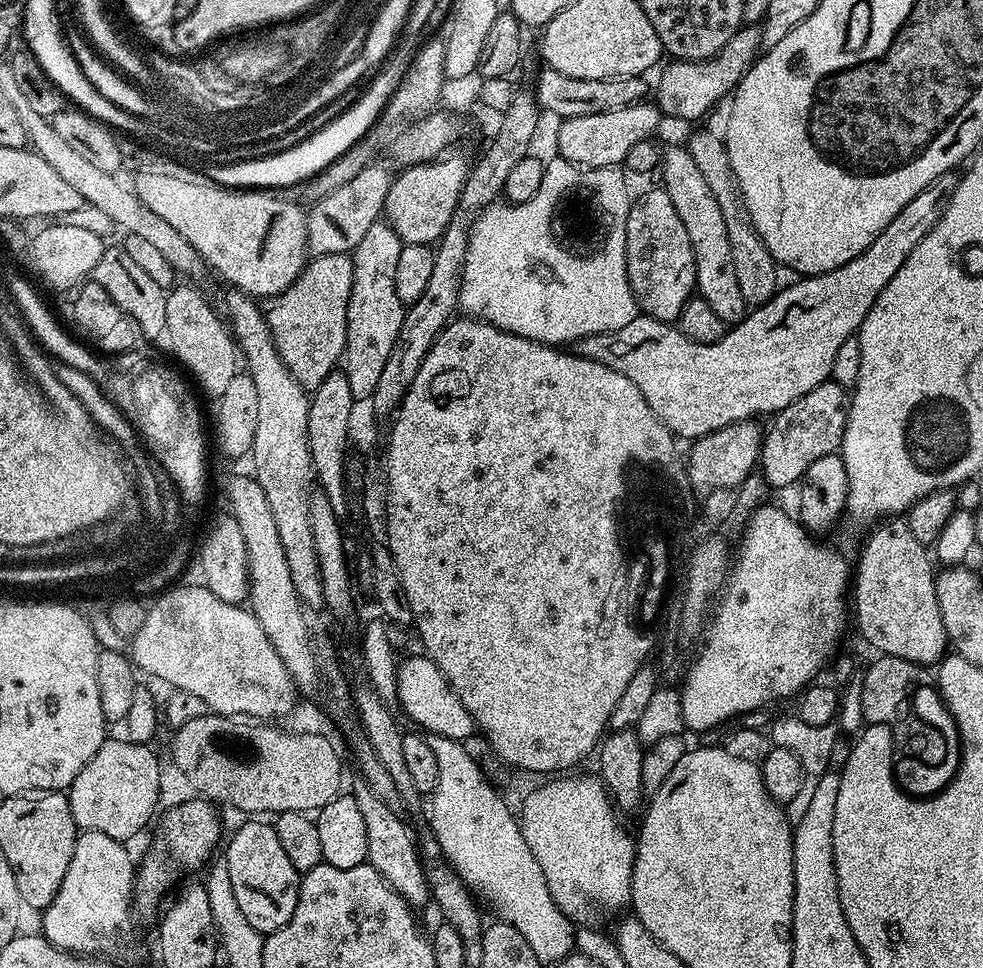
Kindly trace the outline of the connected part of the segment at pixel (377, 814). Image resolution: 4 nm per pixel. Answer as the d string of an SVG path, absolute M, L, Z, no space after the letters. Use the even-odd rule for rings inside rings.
M357 782L350 788L350 794L358 802L358 810L362 818L366 818L366 850L368 851L367 863L380 871L392 888L406 898L406 902L413 906L429 903L428 873L422 863L422 852L418 847L418 840L412 837L408 824L396 813L393 805L387 804L369 784Z

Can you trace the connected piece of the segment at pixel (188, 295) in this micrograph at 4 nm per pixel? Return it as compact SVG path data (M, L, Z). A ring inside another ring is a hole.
M176 286L166 298L166 341L172 352L192 371L192 376L212 395L218 398L238 375L238 349L229 325L212 309L212 304L196 288Z

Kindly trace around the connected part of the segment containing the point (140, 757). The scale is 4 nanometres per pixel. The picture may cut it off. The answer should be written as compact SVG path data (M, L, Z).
M127 738L105 739L104 745L97 750L94 758L86 762L86 766L66 789L70 814L77 829L106 834L115 840L129 842L128 840L134 839L151 822L152 815L156 812L156 803L160 800L160 764L148 747L147 743L133 742Z

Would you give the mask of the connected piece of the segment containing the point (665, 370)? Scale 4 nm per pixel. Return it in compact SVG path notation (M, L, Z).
M955 171L939 176L929 188L918 194L918 198L910 198L910 202L898 210L894 222L890 222L886 230L878 234L874 242L870 242L866 251L858 254L858 258L820 276L797 279L797 284L789 288L781 287L775 296L765 304L753 307L739 324L731 325L712 344L694 342L671 323L640 314L627 329L628 340L623 340L623 335L611 332L590 334L575 341L575 355L598 362L601 369L614 372L617 377L624 379L625 376L636 387L638 395L648 403L652 413L681 441L695 442L701 436L708 436L740 420L759 417L759 412L775 414L831 377L838 346L859 333L860 324L874 306L878 294L882 294L894 274L898 274L898 266L906 262L910 250L914 250L914 246L926 238L928 231L944 213L944 207L956 189L957 179Z

